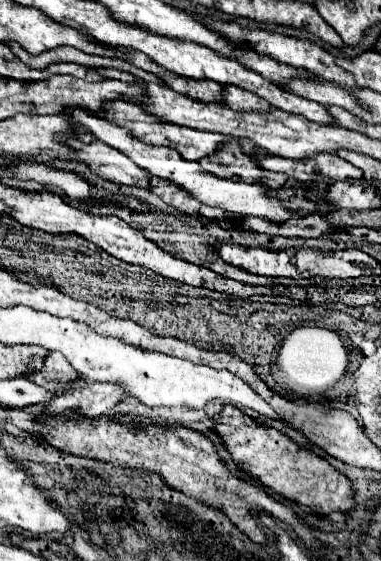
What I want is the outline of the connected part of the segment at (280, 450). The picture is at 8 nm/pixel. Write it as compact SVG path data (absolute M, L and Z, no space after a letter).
M225 404L221 416L223 418L215 424L215 432L223 440L233 462L241 470L257 478L263 486L285 496L287 500L311 508L311 512L315 514L347 512L353 508L353 488L349 478L337 472L325 458L319 458L305 448L299 448L293 440L289 440L275 428L267 428L259 422L253 422L235 406Z

